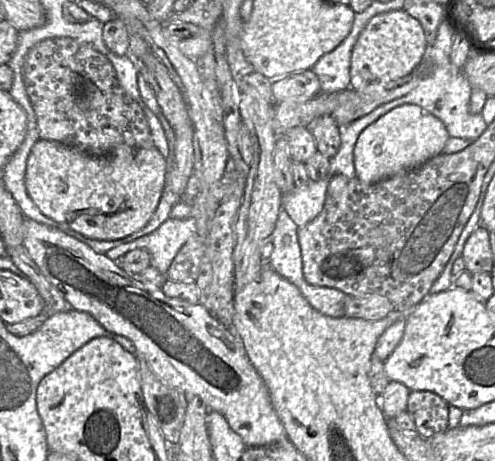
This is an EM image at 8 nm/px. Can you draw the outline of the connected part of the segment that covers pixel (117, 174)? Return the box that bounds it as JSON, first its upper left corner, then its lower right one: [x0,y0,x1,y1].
[26,139,167,240]

